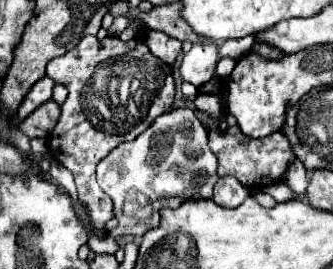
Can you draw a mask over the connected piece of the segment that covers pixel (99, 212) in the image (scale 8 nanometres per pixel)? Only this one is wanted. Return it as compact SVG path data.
M93 35L83 37L69 53L47 65L47 77L69 89L61 105L61 119L53 129L53 139L49 139L49 149L55 153L53 159L73 173L79 199L85 203L87 215L91 215L91 225L99 227L99 231L113 217L113 203L95 181L97 163L119 143L141 135L155 117L167 113L175 95L171 67L155 57L145 41L131 39L121 43L113 39L111 35L103 41Z

